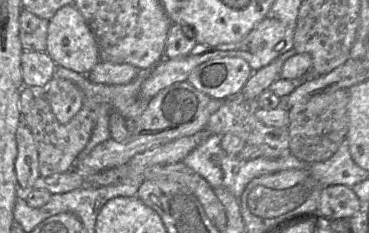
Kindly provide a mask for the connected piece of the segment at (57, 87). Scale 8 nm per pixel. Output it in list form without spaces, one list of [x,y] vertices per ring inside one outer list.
[[[55,76],[44,90],[45,98],[61,124],[68,123],[84,106],[82,90],[71,81]]]

